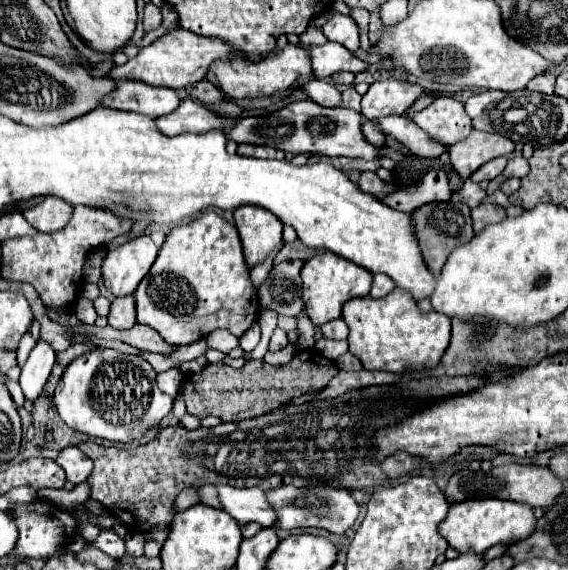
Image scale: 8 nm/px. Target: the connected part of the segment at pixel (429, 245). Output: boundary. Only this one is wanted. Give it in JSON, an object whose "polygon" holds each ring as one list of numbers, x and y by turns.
{"polygon":[[452,201,428,203,428,205,414,211,414,223,416,223,416,235,418,235,418,243,420,243,424,261,426,261,426,265,430,267,430,271,436,277,440,275,448,255,456,247,468,243,474,237,472,219,470,219,470,207,464,205,464,203,452,203]]}

